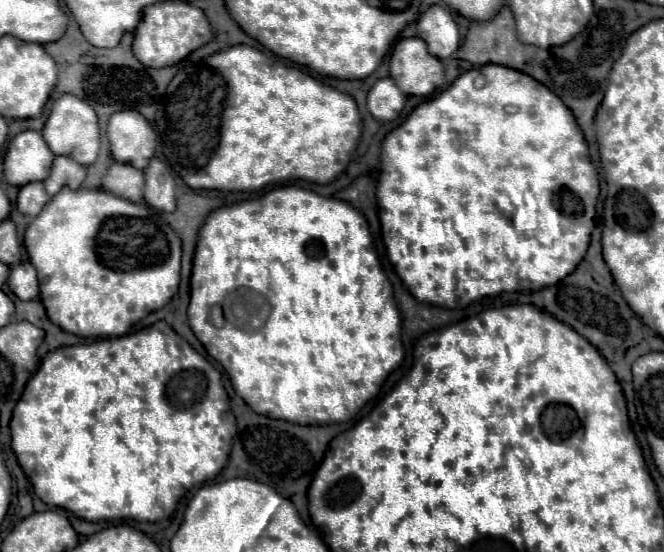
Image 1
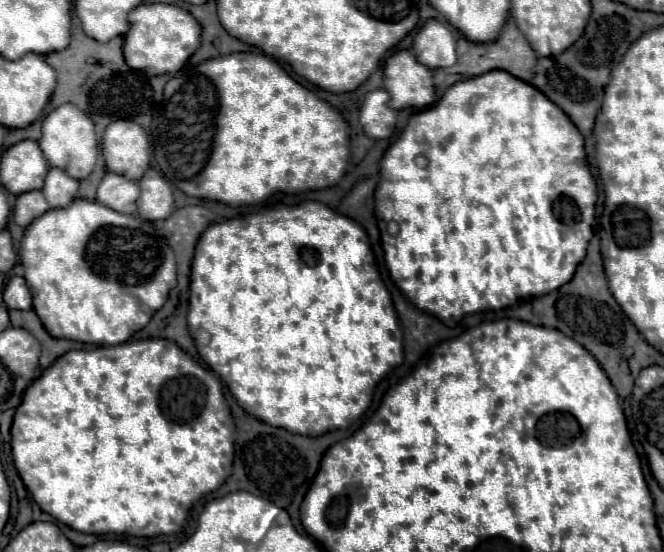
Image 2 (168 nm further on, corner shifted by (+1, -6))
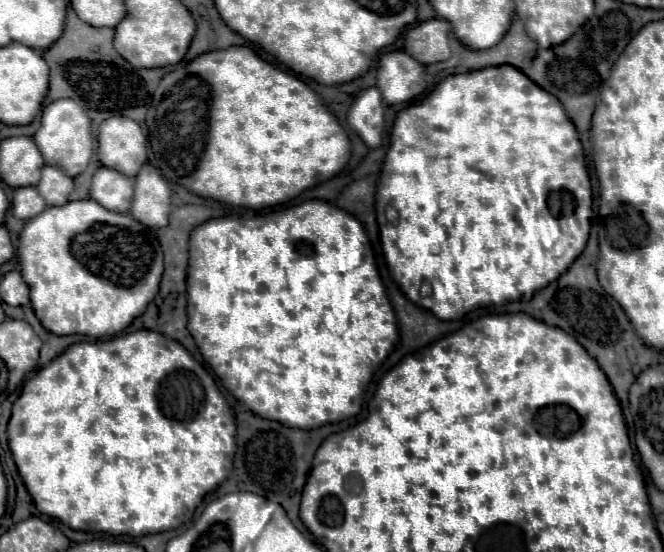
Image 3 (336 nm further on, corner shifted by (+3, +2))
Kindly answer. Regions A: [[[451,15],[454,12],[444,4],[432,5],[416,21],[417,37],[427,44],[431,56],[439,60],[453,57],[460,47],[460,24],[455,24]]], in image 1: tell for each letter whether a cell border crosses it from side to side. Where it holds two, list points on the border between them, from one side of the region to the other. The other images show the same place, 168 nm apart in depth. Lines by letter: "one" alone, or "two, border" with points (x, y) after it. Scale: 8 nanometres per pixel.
A: one

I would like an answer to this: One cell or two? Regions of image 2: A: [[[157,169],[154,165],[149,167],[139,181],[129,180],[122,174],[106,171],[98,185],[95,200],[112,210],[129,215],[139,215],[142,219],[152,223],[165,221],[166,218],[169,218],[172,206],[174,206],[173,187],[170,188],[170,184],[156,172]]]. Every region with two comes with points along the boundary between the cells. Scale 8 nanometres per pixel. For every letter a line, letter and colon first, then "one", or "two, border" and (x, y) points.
A: two, border (139, 181), (138, 197), (136, 200), (137, 214)

